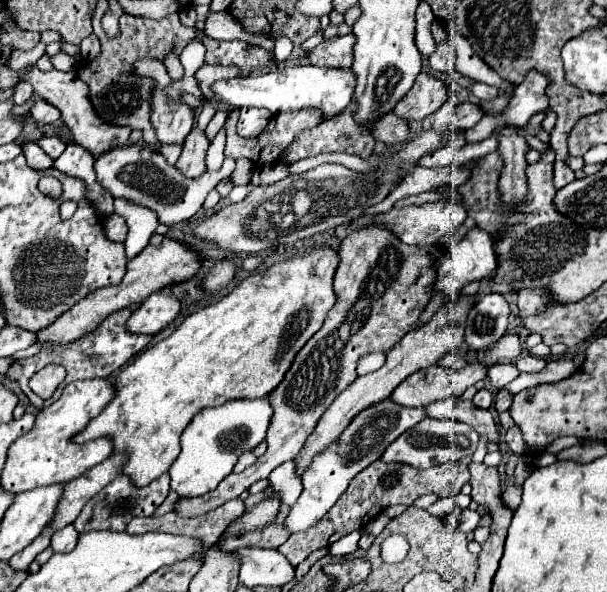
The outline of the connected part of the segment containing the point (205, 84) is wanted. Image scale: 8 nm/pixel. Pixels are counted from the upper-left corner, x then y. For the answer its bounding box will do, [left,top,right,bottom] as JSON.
[196,65,238,99]

